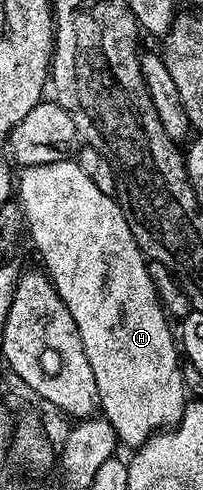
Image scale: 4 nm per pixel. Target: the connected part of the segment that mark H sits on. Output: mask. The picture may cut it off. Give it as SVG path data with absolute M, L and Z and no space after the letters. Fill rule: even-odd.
M73 159L23 167L17 179L17 195L21 197L19 204L25 212L24 228L27 230L28 240L33 240L33 245L37 248L38 255L41 256L42 263L40 264L44 272L49 274L49 279L57 288L57 293L63 299L63 303L67 303L67 311L71 311L71 319L75 319L75 327L79 327L79 335L83 339L83 351L87 351L87 359L91 362L91 372L95 374L95 387L99 387L100 412L105 420L111 423L111 427L117 433L117 440L122 446L140 447L154 433L164 431L180 422L187 404L187 390L183 361L179 356L179 345L175 340L174 330L173 333L169 330L168 323L170 322L167 320L167 313L162 306L161 298L157 296L155 277L149 274L148 267L150 266L147 264L147 258L137 246L137 240L131 235L131 227L127 223L125 212L121 210L121 205L118 204L116 198L103 194L93 180L88 178L80 162Z

